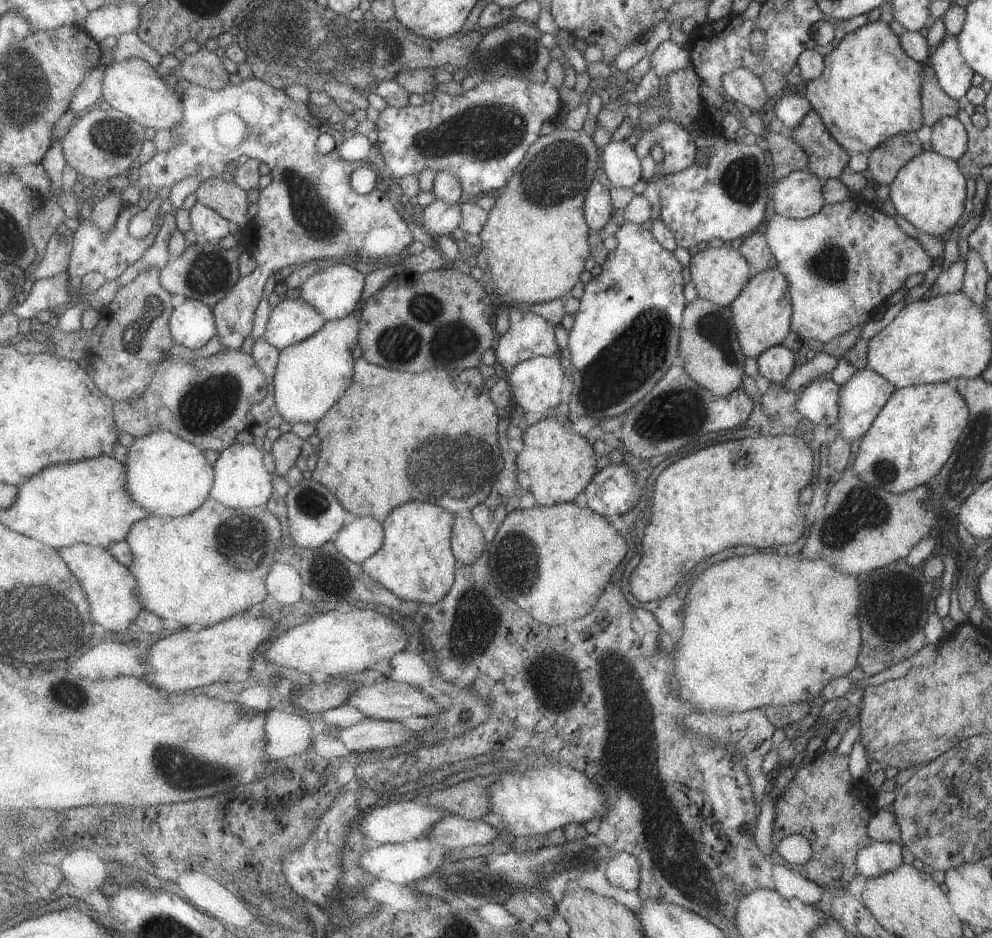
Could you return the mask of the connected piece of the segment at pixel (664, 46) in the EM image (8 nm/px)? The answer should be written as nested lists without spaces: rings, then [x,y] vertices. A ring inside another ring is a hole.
[[[666,37],[665,41],[659,43],[653,52],[648,54],[648,59],[661,87],[666,86],[666,78],[671,71],[684,69],[690,64],[687,48],[679,48]]]

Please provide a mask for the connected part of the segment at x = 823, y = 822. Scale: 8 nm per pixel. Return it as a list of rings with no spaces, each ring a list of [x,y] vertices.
[[[834,750],[823,751],[810,763],[797,767],[796,774],[788,784],[783,796],[774,804],[771,840],[776,844],[787,835],[803,835],[811,845],[812,857],[802,865],[792,865],[773,851],[770,860],[798,872],[808,881],[825,890],[842,890],[859,872],[856,867],[856,852],[873,841],[867,836],[866,826],[873,816],[869,808],[867,787],[855,788],[854,778],[847,769],[847,755],[835,756]]]

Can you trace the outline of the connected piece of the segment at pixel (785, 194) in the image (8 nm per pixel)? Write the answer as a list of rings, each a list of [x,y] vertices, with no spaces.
[[[809,170],[793,171],[785,178],[773,181],[769,202],[775,213],[788,219],[804,219],[817,214],[826,204],[821,189],[823,182]]]

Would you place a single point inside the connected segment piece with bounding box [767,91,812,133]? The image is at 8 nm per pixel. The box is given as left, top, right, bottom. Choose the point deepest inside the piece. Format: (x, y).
(790, 108)

